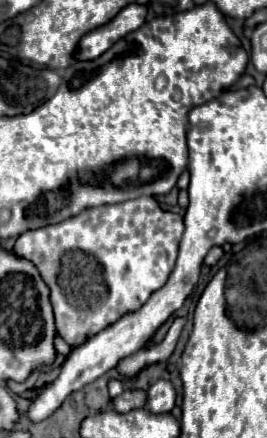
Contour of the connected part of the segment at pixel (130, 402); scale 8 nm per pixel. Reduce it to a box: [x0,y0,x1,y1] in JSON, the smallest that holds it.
[111,391,145,413]

